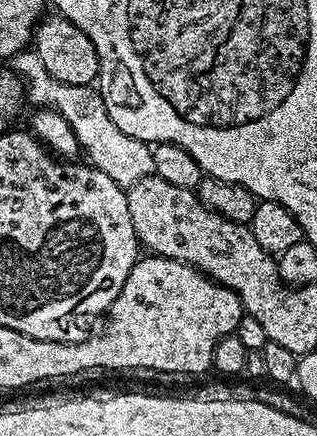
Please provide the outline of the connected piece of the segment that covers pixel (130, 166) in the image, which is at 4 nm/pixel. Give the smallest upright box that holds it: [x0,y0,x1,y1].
[17,49,153,181]

